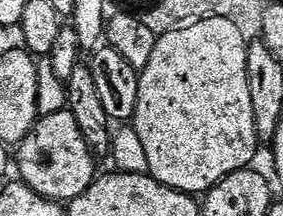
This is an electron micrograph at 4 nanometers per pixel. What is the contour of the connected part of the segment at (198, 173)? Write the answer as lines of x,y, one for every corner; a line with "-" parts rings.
226,18
203,20
179,32
160,35
147,68
140,71
139,100
131,127
143,142
148,173
155,181
181,194
204,196
231,172
252,167
259,137
248,80
247,35

